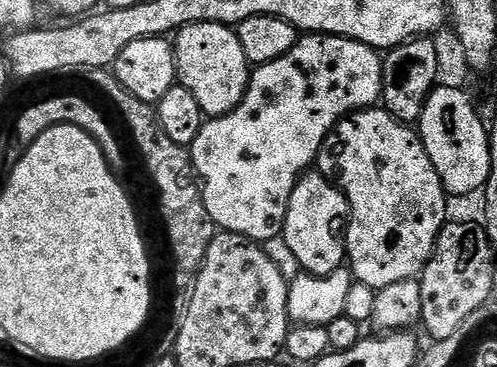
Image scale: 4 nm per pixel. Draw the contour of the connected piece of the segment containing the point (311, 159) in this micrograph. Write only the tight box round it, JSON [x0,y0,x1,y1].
[188,32,383,244]

